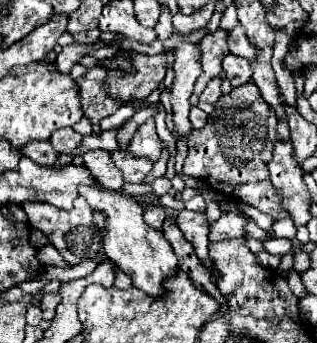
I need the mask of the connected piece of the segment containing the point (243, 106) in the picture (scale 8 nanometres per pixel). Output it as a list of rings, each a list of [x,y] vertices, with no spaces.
[[[254,83],[232,89],[216,101],[214,111],[208,115],[208,123],[202,129],[194,129],[188,135],[188,157],[184,161],[182,173],[196,177],[212,187],[216,193],[250,203],[260,213],[272,219],[282,219],[288,213],[280,207],[280,197],[276,187],[270,183],[268,161],[272,159],[272,149],[276,141],[276,113],[262,99],[260,89]]]

